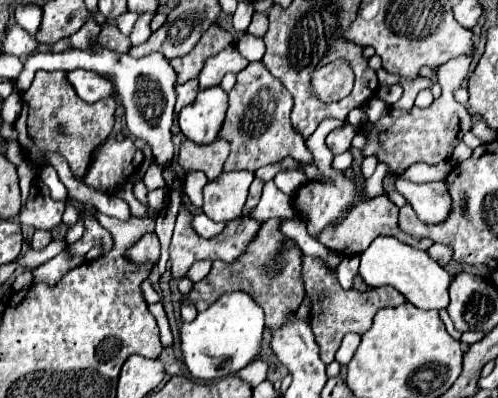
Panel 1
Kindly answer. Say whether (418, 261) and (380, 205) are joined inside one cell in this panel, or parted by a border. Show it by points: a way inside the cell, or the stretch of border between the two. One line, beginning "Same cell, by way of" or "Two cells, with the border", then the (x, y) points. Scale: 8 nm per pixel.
Two cells, with the border (360, 255), (367, 250), (377, 236), (382, 235), (395, 237), (397, 240), (401, 240), (401, 242), (417, 250), (426, 251)

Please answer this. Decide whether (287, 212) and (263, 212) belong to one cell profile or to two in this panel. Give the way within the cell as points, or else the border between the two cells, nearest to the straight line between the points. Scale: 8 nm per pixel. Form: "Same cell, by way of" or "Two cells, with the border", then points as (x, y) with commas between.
Same cell, by way of (271, 202)

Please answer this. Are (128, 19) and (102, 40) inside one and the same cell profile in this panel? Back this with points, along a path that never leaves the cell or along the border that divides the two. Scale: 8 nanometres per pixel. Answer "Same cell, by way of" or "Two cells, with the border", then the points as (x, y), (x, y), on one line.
Two cells, with the border (115, 22), (120, 32), (122, 32), (122, 34), (124, 34), (124, 36), (126, 36), (127, 38), (129, 37)

